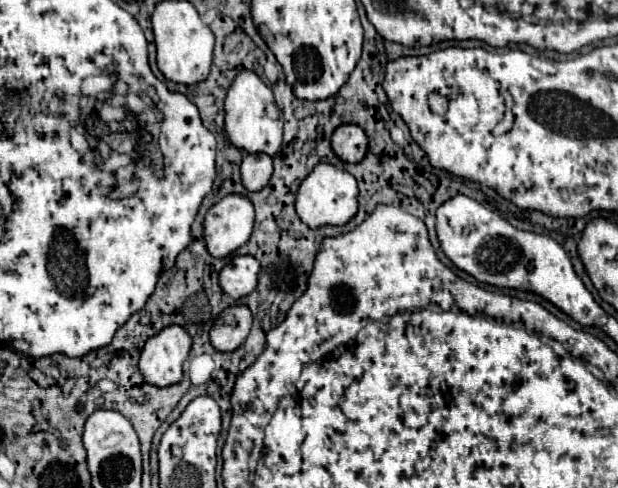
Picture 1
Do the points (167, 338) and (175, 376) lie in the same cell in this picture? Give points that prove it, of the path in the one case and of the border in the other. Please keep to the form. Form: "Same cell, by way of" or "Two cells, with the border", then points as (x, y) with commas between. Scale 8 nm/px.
Same cell, by way of (176, 375)

